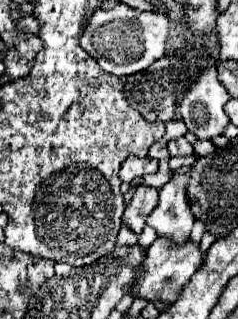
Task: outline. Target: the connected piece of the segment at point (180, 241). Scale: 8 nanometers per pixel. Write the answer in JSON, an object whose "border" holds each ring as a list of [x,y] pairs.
{"border":[[[181,167],[175,177],[159,191],[159,205],[147,215],[147,225],[157,231],[157,237],[169,239],[173,245],[185,245],[193,229],[195,217],[187,207],[185,187],[191,167]]]}

